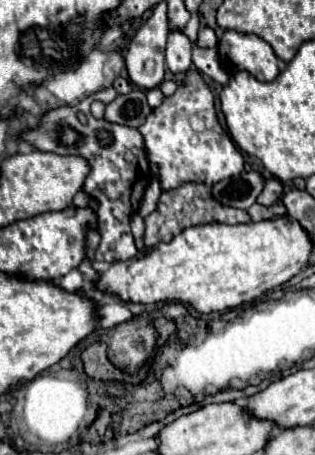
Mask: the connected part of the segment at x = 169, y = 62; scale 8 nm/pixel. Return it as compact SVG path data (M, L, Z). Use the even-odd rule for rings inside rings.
M182 31L168 33L166 67L176 73L186 73L192 67L192 43Z

